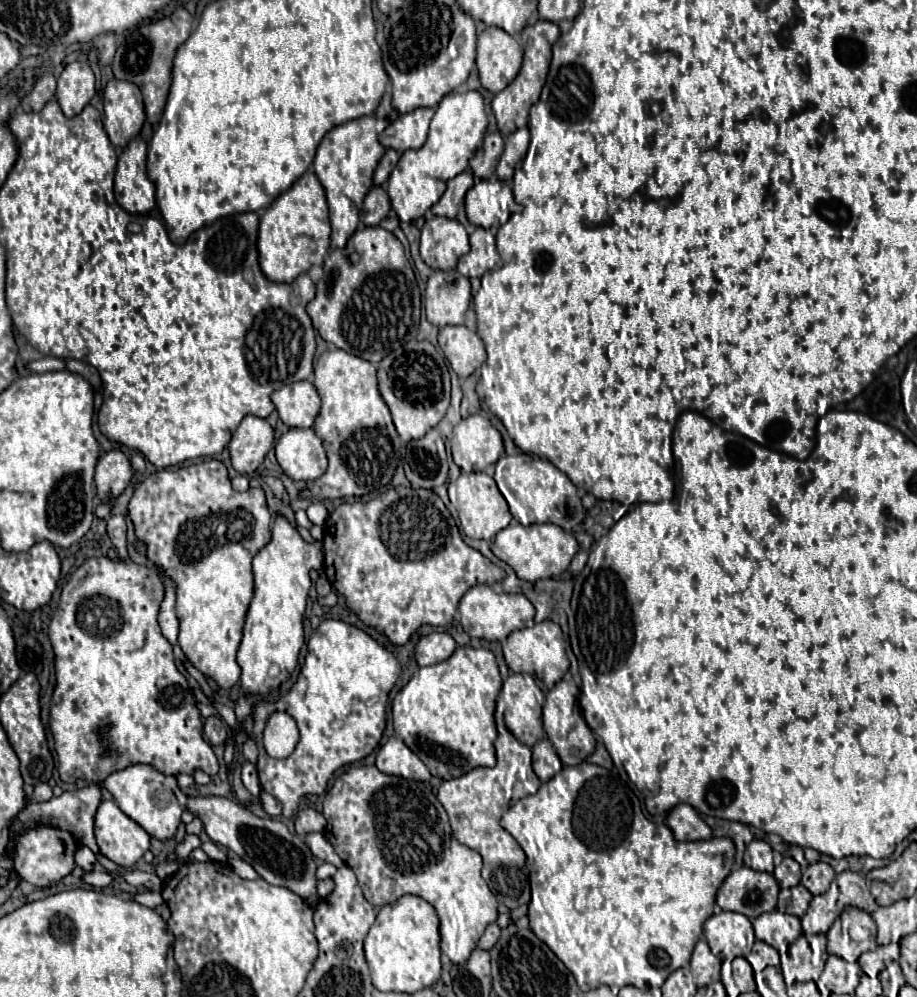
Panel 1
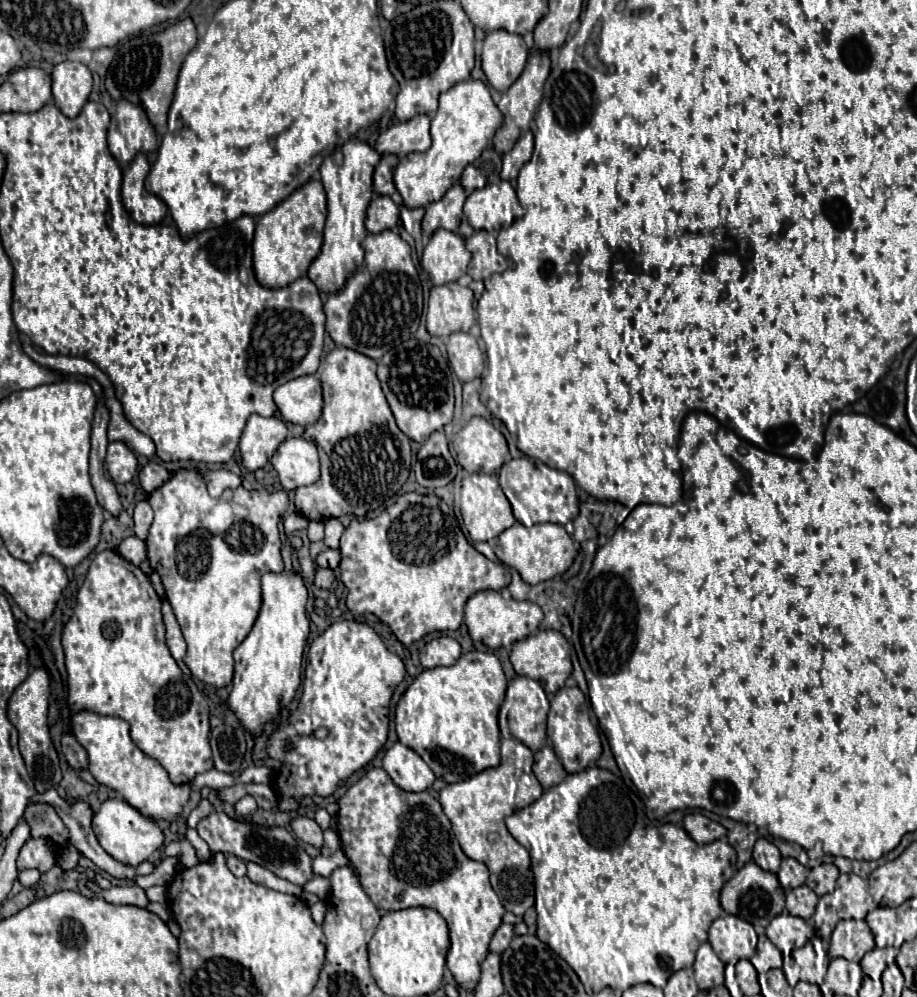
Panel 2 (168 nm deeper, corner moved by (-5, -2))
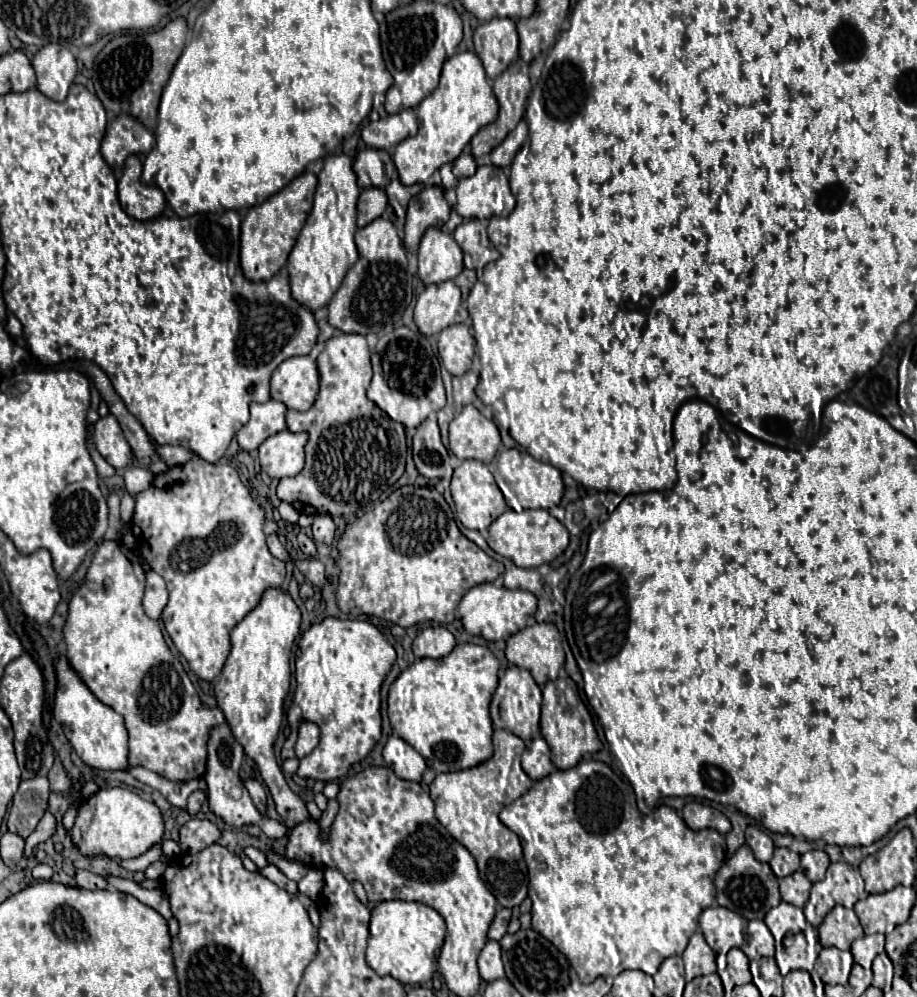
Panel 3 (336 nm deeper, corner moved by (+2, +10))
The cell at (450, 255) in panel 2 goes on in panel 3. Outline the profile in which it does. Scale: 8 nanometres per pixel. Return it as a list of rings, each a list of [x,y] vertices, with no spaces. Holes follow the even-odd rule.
[[[429,228],[419,244],[419,278],[425,284],[453,280],[463,270],[463,252],[441,228]]]

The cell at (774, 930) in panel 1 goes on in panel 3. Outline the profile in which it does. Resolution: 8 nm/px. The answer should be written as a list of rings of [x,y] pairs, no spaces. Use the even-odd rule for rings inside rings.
[[[781,902],[779,906],[775,906],[773,910],[767,912],[765,924],[771,930],[773,938],[777,942],[781,942],[787,934],[803,932],[805,926],[807,926],[807,920],[805,920],[801,908],[797,908],[793,904],[787,904],[787,902]]]

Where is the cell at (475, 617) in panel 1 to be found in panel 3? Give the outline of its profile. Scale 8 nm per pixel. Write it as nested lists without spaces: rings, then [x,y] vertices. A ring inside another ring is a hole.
[[[477,584],[473,586],[459,602],[459,616],[463,622],[463,628],[469,634],[481,636],[485,640],[501,640],[509,638],[513,632],[519,632],[525,628],[527,618],[533,616],[537,610],[537,598],[531,592],[525,590],[509,590],[509,588],[497,588],[493,584]]]

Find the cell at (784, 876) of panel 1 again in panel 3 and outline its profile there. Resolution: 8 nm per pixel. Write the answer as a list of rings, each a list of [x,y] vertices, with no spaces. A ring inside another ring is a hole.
[[[775,848],[775,856],[769,862],[769,866],[771,866],[771,870],[775,872],[777,878],[785,878],[785,876],[789,876],[789,874],[799,870],[800,855],[795,854],[789,848]]]

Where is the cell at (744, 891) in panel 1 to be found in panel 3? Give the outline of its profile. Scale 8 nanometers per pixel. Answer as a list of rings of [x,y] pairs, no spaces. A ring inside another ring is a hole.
[[[741,846],[717,872],[715,876],[715,888],[717,888],[717,902],[725,908],[733,908],[733,912],[741,912],[747,920],[763,920],[765,914],[775,908],[781,902],[779,896],[779,882],[773,876],[773,870],[769,864],[759,862],[753,856],[753,850],[749,846]]]

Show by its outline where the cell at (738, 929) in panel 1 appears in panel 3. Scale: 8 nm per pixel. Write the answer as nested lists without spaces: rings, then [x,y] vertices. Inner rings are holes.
[[[711,906],[711,908],[703,910],[703,914],[699,918],[699,926],[716,957],[719,954],[724,956],[731,948],[743,944],[745,918],[729,908]]]

